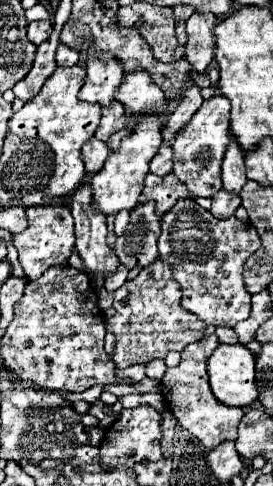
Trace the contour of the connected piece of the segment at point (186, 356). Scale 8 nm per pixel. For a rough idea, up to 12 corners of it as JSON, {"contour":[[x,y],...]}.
{"contour":[[215,335],[191,343],[161,393],[207,449],[237,439],[243,409],[215,399],[207,359]]}

